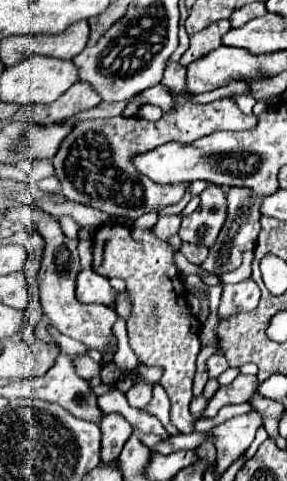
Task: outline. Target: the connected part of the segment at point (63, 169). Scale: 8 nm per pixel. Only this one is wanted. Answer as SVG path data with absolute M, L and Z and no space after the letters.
M180 63L166 65L162 85L168 85L173 92L181 94L176 100L176 109L168 115L162 115L162 119L154 123L126 117L90 119L78 123L70 131L70 135L62 141L58 153L52 159L56 177L62 185L62 195L68 201L76 201L110 215L130 219L138 219L140 215L150 211L162 211L164 207L184 197L186 185L174 183L172 187L164 187L152 183L148 177L136 171L132 157L144 151L152 151L158 145L170 141L194 143L196 139L212 135L216 131L244 131L258 123L256 115L244 115L232 99L218 99L208 105L192 105L191 93L186 89L186 67L182 67Z

